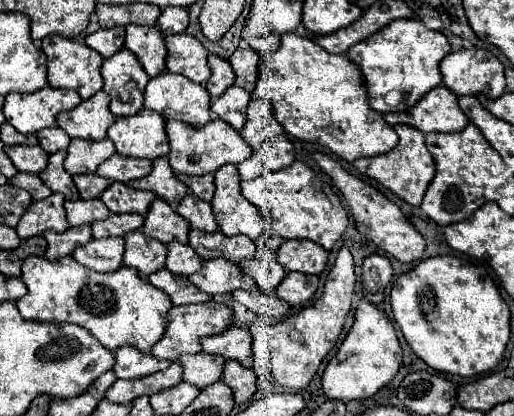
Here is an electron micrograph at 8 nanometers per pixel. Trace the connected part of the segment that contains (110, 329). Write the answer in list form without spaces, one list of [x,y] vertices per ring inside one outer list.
[[[28,257],[22,265],[22,281],[28,293],[16,301],[16,307],[24,319],[76,323],[110,351],[130,345],[150,353],[150,347],[164,335],[168,311],[172,309],[170,297],[164,291],[158,291],[146,279],[140,279],[132,267],[124,265],[112,273],[96,273],[72,257],[60,257],[58,261]]]

